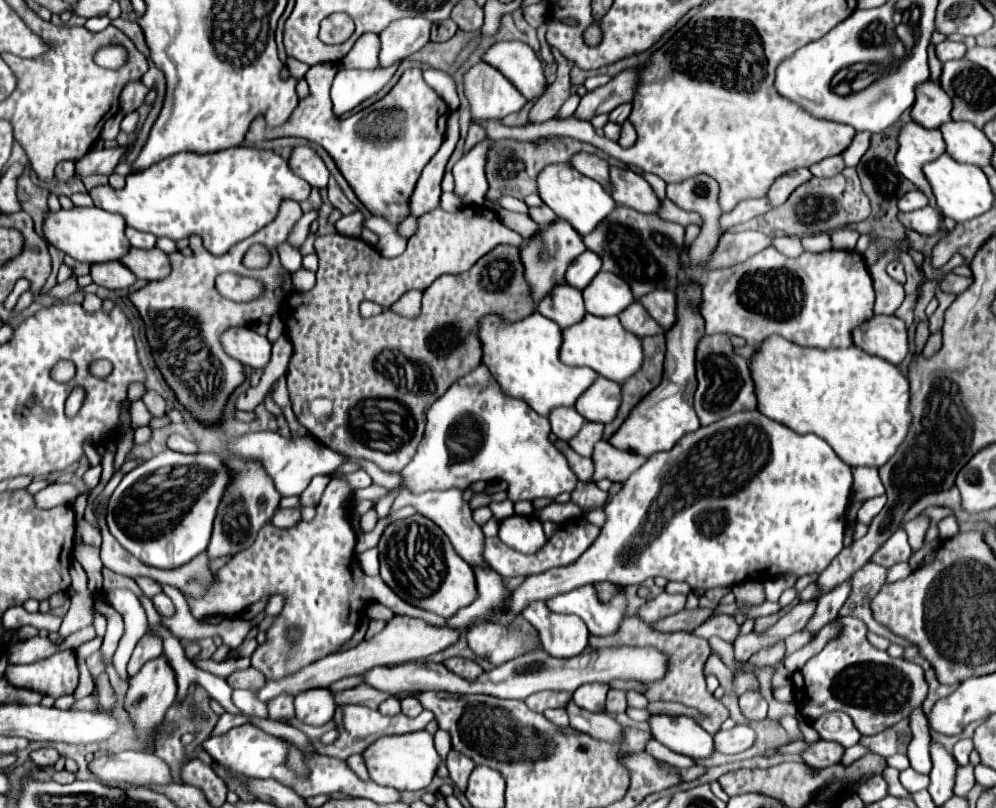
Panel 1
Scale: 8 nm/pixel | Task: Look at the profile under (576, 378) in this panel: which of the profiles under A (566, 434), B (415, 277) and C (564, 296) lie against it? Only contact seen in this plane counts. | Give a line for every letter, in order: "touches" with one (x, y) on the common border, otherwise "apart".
A: touches (560, 407)
B: touches (501, 323)
C: touches (550, 319)

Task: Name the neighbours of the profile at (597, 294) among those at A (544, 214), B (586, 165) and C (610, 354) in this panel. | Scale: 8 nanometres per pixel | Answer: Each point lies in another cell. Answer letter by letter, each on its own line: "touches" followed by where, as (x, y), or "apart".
A: apart
B: apart
C: touches (602, 316)

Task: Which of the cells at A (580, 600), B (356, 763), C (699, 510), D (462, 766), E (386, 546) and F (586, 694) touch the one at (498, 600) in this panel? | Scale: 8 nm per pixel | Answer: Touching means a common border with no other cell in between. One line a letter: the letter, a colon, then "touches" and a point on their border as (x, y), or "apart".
A: apart
B: apart
C: touches (508, 607)
D: apart
E: touches (474, 599)
F: apart

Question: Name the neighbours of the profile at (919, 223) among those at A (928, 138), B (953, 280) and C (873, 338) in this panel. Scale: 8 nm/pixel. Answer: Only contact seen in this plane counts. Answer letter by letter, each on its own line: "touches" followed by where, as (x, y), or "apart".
A: touches (936, 209)
B: apart
C: apart

